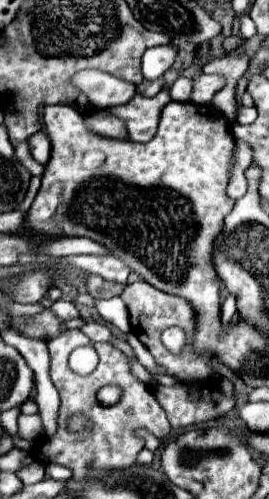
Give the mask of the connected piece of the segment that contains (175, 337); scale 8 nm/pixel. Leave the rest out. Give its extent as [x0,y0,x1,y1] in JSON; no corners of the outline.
[161,327,186,355]

